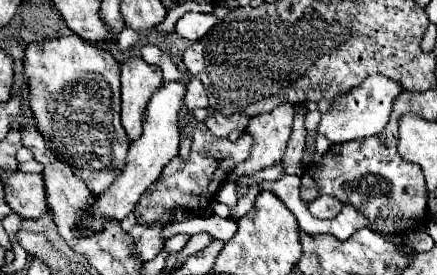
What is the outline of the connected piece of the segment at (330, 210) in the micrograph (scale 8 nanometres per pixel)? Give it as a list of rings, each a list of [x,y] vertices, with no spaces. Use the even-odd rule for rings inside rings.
[[[318,196],[308,204],[308,210],[316,218],[334,218],[342,210],[342,202],[334,196]]]

